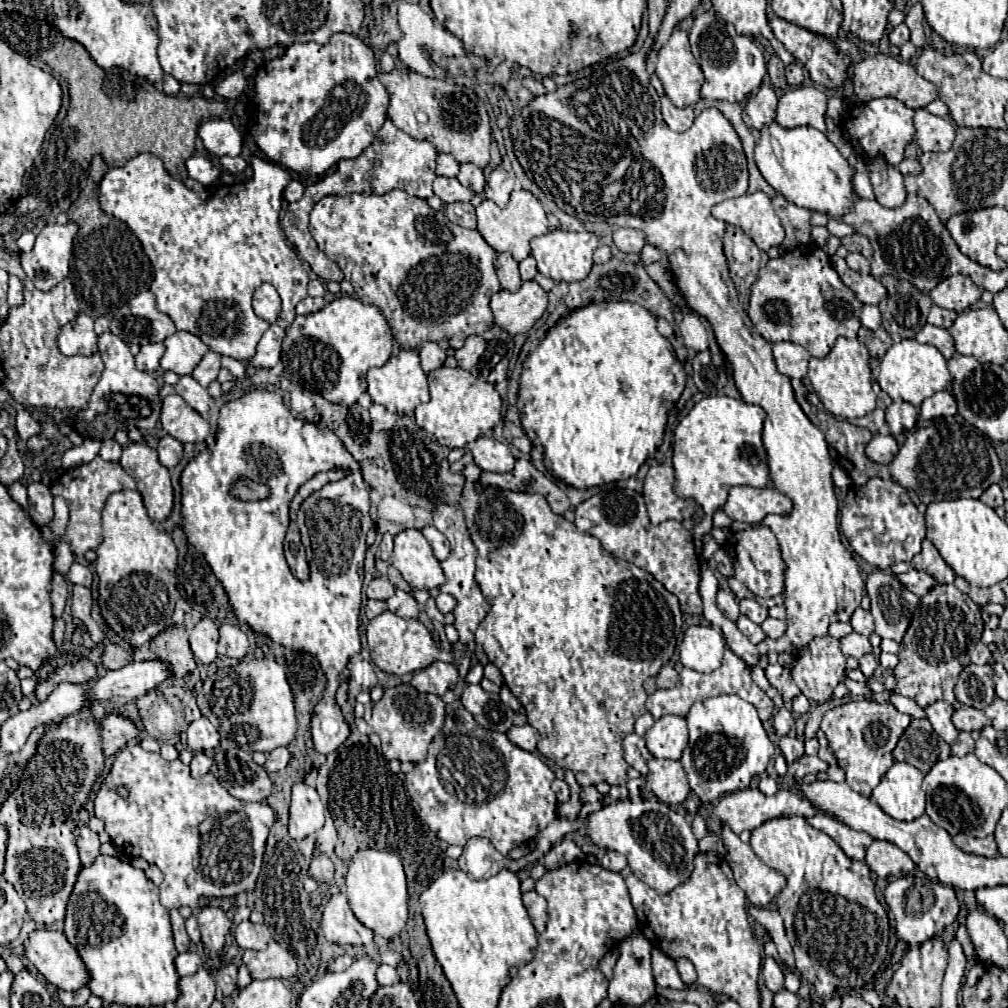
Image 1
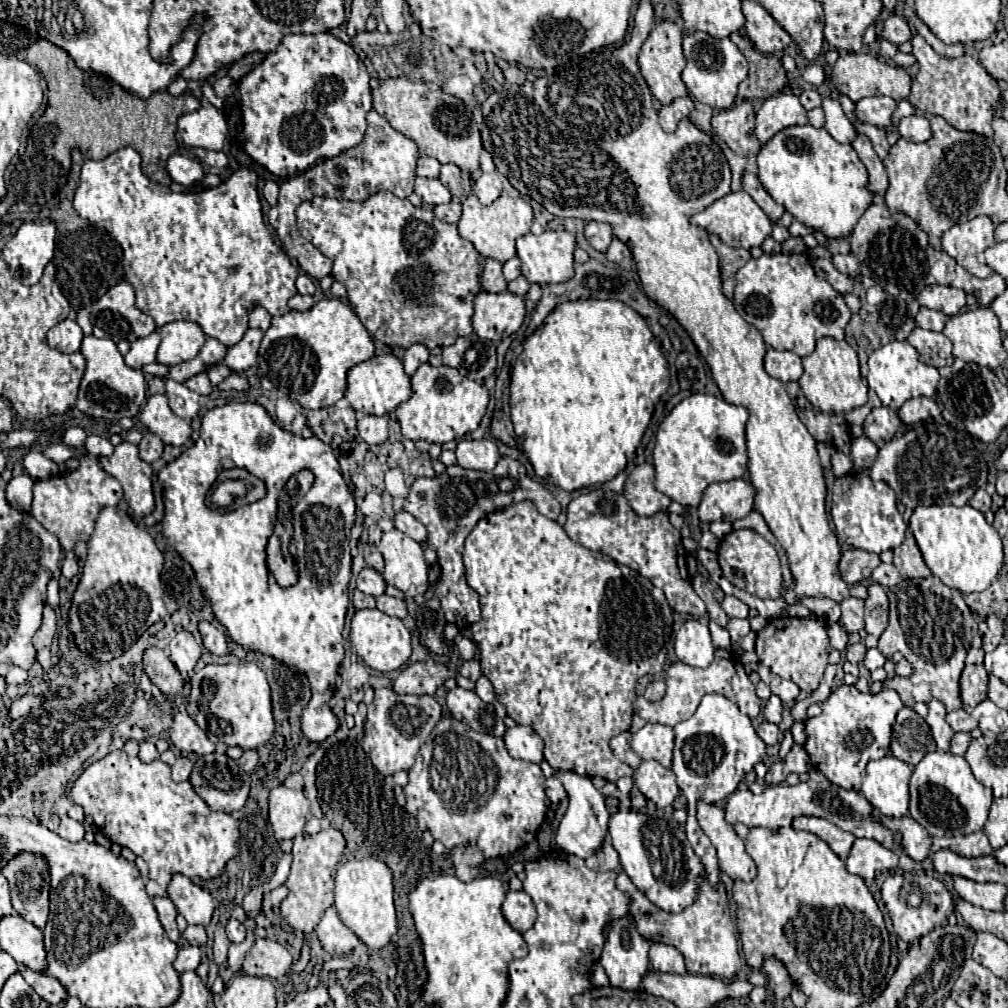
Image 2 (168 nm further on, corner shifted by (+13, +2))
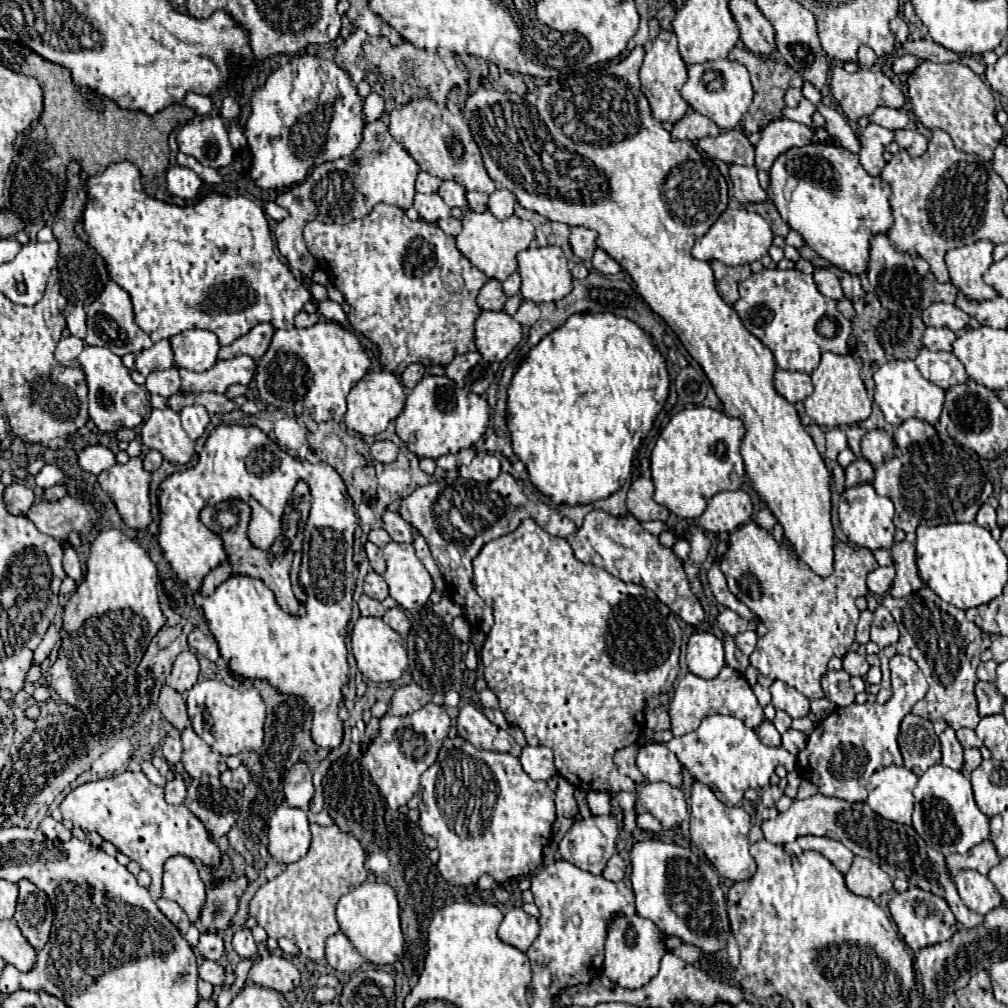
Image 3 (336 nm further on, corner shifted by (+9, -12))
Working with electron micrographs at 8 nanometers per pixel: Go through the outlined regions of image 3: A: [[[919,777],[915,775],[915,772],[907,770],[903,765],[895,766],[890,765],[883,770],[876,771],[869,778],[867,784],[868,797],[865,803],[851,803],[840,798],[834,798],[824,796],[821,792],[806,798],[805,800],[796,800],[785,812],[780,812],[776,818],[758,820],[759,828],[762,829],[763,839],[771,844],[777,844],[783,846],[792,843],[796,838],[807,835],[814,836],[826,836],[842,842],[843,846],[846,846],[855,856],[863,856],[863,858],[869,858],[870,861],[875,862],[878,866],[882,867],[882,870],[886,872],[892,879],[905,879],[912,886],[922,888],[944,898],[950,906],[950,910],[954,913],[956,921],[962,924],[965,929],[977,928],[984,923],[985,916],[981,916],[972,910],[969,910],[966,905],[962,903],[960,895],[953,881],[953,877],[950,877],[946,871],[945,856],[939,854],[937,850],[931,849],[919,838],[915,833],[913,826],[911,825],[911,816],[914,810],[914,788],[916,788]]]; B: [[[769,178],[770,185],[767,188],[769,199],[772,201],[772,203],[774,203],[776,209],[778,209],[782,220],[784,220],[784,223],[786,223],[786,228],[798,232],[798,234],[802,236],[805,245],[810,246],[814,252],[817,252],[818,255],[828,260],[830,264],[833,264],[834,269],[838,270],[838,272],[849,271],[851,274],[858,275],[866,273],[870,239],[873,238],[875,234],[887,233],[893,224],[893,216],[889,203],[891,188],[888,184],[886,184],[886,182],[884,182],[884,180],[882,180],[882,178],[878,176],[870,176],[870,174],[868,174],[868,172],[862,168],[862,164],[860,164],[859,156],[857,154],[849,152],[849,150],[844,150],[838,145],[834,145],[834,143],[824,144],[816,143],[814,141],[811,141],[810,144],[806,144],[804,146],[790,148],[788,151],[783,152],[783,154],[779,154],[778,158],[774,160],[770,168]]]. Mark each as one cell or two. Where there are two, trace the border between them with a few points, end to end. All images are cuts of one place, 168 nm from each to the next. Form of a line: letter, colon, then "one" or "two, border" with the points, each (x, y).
A: two, border (864, 803), (875, 813), (886, 819), (910, 825)
B: one

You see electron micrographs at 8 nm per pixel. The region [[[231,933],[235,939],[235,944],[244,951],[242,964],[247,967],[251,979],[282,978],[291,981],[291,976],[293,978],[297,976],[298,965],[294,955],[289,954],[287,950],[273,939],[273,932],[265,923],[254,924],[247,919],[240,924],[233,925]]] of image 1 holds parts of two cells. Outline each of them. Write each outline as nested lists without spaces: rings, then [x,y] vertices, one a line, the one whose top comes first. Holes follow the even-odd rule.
[[[249,919],[240,924],[233,925],[231,933],[235,939],[235,944],[244,950],[265,950],[273,932],[265,923],[254,924]]]
[[[273,938],[270,939],[265,950],[244,950],[242,955],[242,964],[247,967],[251,979],[265,980],[266,978],[282,978],[291,981],[290,978],[297,976],[298,965],[294,955],[289,954],[281,945]]]

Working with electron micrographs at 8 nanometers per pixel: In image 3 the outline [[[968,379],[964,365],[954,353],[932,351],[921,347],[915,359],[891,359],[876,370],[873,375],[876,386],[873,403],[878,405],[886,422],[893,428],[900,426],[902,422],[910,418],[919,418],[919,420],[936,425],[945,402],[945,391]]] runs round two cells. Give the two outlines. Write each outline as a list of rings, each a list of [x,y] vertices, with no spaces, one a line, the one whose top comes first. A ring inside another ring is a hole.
[[[921,347],[918,357],[913,361],[925,380],[940,386],[945,391],[969,379],[964,365],[951,351],[932,351]]]
[[[891,359],[880,366],[873,375],[876,386],[873,403],[876,403],[882,411],[886,422],[893,428],[900,426],[905,420],[919,418],[924,422],[936,425],[939,421],[945,402],[945,390],[936,384],[925,380],[921,375],[913,359]]]

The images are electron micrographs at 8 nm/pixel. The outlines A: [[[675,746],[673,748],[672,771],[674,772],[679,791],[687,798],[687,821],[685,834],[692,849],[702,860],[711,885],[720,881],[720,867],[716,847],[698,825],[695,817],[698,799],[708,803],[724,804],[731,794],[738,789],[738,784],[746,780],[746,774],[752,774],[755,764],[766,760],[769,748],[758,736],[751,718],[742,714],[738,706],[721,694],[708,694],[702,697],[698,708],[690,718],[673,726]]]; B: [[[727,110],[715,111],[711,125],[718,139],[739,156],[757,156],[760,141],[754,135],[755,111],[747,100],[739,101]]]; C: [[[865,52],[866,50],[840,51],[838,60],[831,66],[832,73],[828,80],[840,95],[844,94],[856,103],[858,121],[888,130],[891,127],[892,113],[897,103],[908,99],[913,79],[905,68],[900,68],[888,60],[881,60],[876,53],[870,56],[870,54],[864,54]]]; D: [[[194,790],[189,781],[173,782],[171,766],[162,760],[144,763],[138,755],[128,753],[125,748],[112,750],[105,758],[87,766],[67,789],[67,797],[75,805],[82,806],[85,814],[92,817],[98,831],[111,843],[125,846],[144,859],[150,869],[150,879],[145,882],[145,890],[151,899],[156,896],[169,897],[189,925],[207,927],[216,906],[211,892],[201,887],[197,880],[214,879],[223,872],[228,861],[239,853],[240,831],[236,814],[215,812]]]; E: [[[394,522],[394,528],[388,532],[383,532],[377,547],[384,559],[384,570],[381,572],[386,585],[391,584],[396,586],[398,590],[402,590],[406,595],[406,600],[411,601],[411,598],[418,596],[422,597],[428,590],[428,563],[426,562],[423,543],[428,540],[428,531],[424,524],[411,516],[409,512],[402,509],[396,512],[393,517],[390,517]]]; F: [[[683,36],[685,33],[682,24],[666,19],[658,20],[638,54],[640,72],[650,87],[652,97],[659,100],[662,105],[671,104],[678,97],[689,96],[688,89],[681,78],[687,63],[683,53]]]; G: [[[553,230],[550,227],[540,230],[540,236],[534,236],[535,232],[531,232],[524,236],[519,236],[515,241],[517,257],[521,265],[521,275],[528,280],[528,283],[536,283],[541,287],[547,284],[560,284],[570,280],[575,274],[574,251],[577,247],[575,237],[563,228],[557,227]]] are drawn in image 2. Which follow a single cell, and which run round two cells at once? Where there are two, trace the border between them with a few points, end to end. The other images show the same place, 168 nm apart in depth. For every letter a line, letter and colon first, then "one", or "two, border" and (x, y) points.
A: one
B: one
C: two, border (897, 102), (890, 95), (872, 95), (863, 97), (856, 103)
D: two, border (196, 881), (187, 875), (176, 872), (167, 884), (166, 893), (168, 896)
E: two, border (394, 528), (409, 535), (422, 545)
F: one
G: one

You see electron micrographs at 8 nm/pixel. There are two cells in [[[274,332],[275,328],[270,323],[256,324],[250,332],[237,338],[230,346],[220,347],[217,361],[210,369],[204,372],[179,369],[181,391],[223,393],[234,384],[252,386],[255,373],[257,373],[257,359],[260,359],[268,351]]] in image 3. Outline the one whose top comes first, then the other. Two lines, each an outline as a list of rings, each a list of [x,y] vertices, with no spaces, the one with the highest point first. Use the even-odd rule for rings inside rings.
[[[270,323],[256,324],[250,332],[237,338],[230,346],[220,347],[217,361],[230,360],[242,355],[260,359],[268,351],[274,332],[275,328]]]
[[[250,355],[216,361],[214,366],[204,372],[179,369],[181,391],[223,393],[234,384],[250,387],[255,373],[257,359]]]

